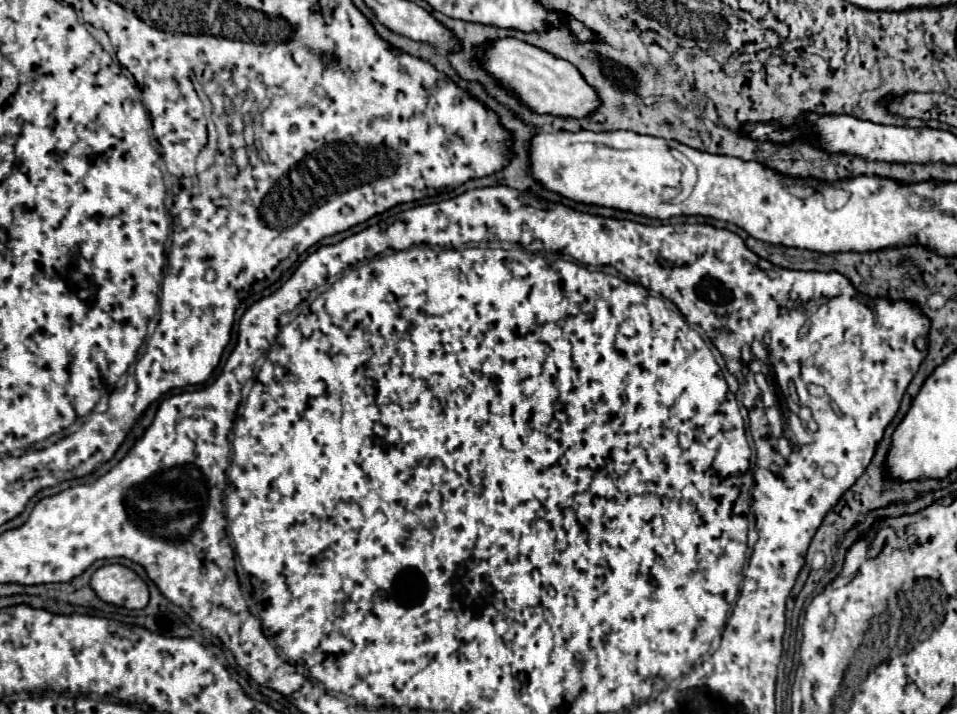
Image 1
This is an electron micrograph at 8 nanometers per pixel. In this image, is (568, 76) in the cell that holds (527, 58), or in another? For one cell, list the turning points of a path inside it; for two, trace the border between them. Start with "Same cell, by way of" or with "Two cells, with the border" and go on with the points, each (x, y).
Same cell, by way of (564, 81)

